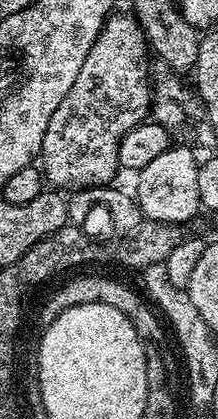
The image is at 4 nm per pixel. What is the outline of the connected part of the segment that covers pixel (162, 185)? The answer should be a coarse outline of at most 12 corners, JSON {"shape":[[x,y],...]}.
{"shape":[[174,144],[137,171],[143,219],[199,217],[196,172],[188,145]]}

